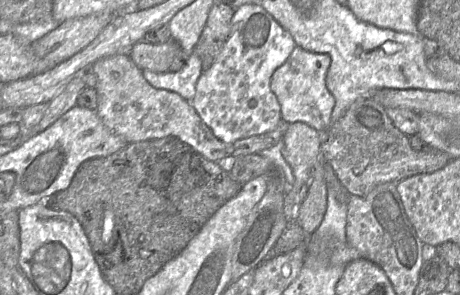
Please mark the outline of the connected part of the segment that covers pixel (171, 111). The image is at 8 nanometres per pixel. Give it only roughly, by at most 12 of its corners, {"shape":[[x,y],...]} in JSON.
{"shape":[[128,55],[97,61],[95,111],[128,143],[175,137],[206,159],[259,154],[289,123],[218,139]]}

